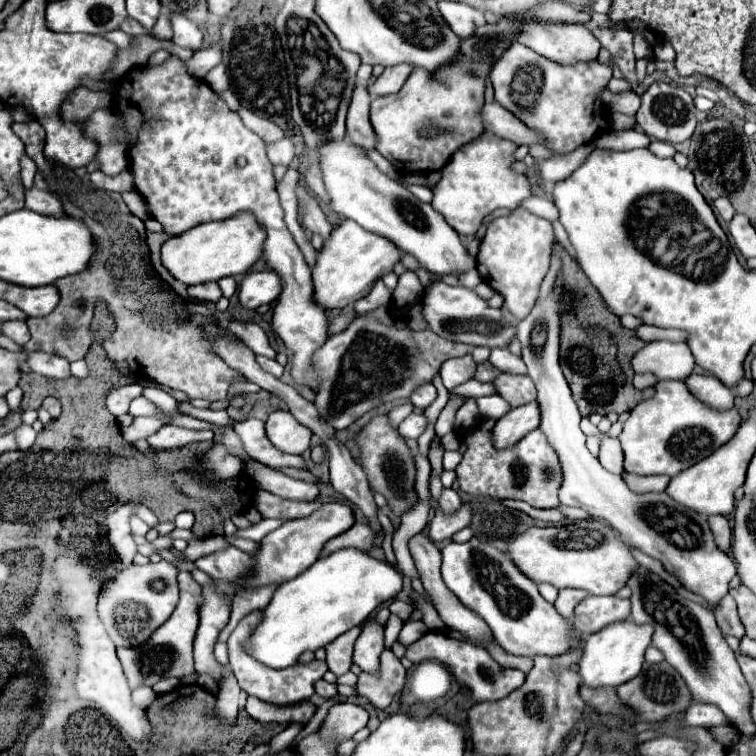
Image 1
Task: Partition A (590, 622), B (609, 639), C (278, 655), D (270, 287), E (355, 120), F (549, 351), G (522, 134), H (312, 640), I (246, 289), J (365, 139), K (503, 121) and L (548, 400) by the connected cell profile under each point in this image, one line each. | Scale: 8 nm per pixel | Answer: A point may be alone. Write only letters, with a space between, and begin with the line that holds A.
A
B
C H
D I
E J
F L
G K

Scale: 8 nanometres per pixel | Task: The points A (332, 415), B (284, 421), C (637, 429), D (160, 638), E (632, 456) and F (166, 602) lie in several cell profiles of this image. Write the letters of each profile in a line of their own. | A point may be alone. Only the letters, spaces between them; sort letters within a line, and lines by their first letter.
A
B
C E
D
F

